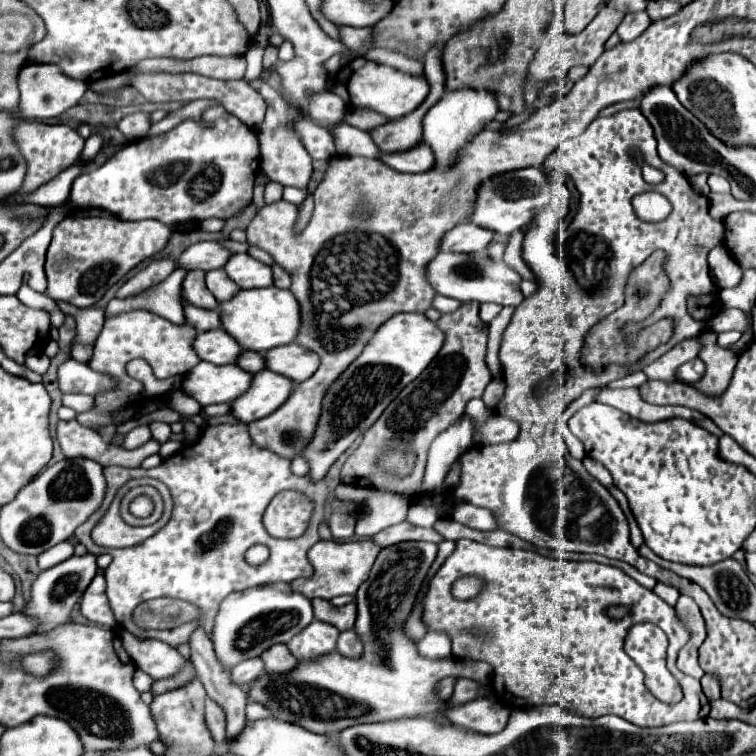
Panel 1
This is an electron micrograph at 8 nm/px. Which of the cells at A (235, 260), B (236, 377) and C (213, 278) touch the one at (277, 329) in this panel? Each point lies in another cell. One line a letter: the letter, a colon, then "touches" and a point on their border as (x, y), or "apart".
A: touches (256, 287)
B: apart
C: touches (230, 297)

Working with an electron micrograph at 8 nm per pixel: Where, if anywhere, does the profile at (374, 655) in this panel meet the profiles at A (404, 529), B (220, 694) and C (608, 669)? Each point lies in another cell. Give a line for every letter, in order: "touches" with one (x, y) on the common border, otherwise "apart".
A: touches (411, 540)
B: touches (246, 694)
C: touches (467, 658)

